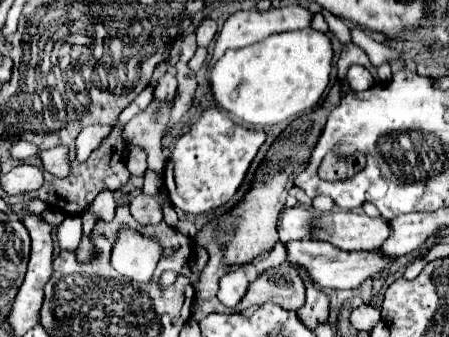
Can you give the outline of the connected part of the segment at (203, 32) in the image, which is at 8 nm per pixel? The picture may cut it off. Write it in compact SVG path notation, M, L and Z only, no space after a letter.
M203 18L201 24L199 24L199 28L197 28L197 44L203 46L203 48L207 48L209 42L213 40L215 32L217 32L217 22L211 20L211 18Z

